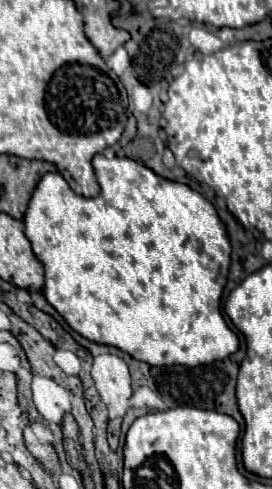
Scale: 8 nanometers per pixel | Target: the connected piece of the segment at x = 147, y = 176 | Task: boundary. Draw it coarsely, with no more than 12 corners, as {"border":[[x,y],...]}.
{"border":[[132,159],[46,173],[44,297],[148,365],[238,349],[216,209]]}

